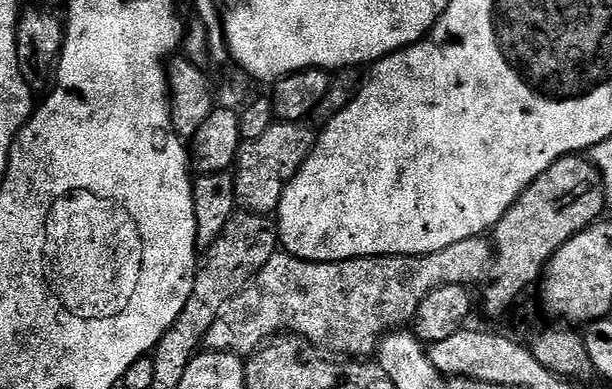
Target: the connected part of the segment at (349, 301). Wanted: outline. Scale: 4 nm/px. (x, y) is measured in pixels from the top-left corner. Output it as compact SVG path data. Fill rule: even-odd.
M475 236L474 238L466 238L462 242L454 242L454 246L446 246L446 250L434 250L430 254L422 254L421 256L360 256L356 260L339 260L329 264L309 264L308 261L299 260L297 256L290 256L283 250L277 251L276 255L270 258L270 262L266 262L266 266L262 266L260 273L234 299L226 302L226 306L222 306L218 318L214 318L214 326L210 326L210 330L206 334L203 347L210 352L233 352L235 356L248 358L259 352L262 346L267 345L273 336L295 334L310 341L317 349L328 354L335 354L340 358L371 357L379 348L381 340L389 332L403 329L415 321L418 306L426 298L426 294L430 294L430 290L438 290L442 286L454 286L455 284L473 286L472 284L478 283L477 285L479 285L487 277L494 263L494 248L489 241L488 244L486 241L484 236Z

